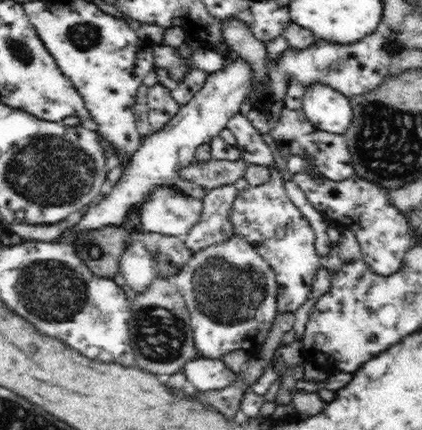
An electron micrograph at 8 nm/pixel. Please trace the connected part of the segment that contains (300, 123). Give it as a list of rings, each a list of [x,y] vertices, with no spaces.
[[[290,81],[287,86],[287,96],[284,98],[285,108],[283,108],[281,123],[271,126],[269,133],[273,136],[281,155],[286,158],[289,153],[306,156],[310,158],[313,166],[328,179],[340,181],[351,178],[356,174],[355,167],[351,158],[347,141],[342,134],[327,133],[317,130],[306,118],[303,112],[302,100],[305,94],[305,86],[300,82]]]

